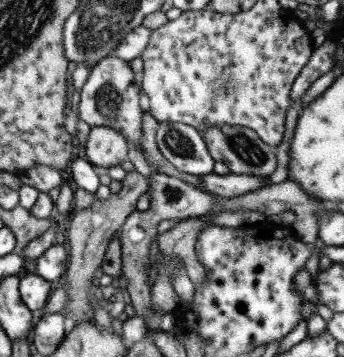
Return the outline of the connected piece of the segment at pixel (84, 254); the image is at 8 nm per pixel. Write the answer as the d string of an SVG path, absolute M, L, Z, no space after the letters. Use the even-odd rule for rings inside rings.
M135 169L125 172L121 190L118 193L110 194L105 200L94 199L91 207L78 210L74 213L67 231L67 245L69 245L69 263L65 267L61 287L67 293L67 301L64 309L67 313L63 314L65 335L70 331L69 327L83 320L92 321L93 312L89 304L87 294L91 289L91 277L97 267L102 263L104 252L111 235L117 234L119 227L125 221L125 217L135 211L139 197L147 192L146 179Z

